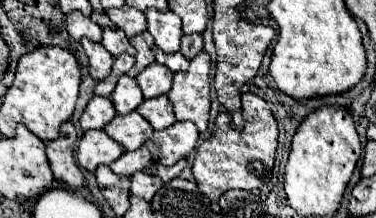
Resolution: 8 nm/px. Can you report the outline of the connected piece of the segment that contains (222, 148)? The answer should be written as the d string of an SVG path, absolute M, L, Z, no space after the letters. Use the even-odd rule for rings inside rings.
M243 94L243 106L247 106L247 116L243 130L233 132L213 132L205 144L197 148L193 160L193 176L199 190L211 200L217 202L225 190L255 190L261 188L273 170L273 158L277 150L277 122L267 108L267 102L257 94Z

